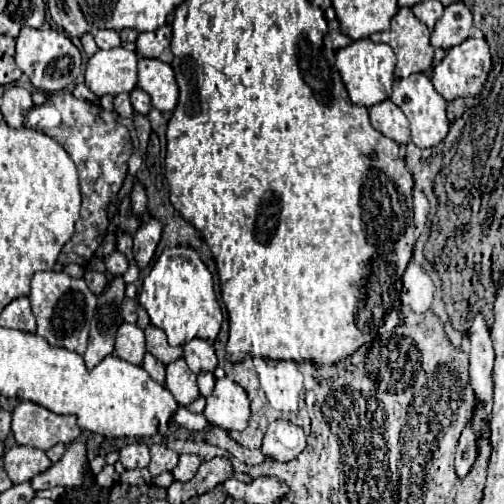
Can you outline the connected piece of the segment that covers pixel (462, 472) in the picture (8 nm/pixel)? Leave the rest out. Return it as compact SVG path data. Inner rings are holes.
M469 424L461 432L461 438L455 448L455 472L459 480L463 480L469 474L469 470L475 464L475 458L477 458L477 434L473 430L473 424Z

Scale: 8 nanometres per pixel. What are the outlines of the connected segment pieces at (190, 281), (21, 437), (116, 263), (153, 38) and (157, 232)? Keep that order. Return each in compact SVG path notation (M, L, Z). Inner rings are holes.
M189 246L163 250L149 276L143 280L139 300L147 310L151 324L161 328L173 346L183 346L193 338L215 342L223 324L223 312L213 288L213 274L207 270L199 254Z
M21 400L13 410L11 430L17 444L29 444L41 450L49 450L55 444L69 444L79 438L81 428L75 416L59 416L51 410Z
M113 250L113 252L105 258L105 266L107 266L107 270L109 270L113 276L123 276L123 274L127 272L127 268L129 268L129 262L127 262L127 258L125 258L119 250Z
M165 24L153 32L141 32L137 42L137 54L143 58L157 58L161 62L171 62L171 26Z
M147 218L143 222L143 226L137 230L137 234L133 236L133 256L139 268L145 268L157 248L157 242L161 238L161 222L155 218Z

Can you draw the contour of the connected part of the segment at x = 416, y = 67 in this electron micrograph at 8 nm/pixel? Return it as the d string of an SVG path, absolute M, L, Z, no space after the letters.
M401 8L393 16L389 32L381 34L381 42L387 42L397 56L397 78L425 72L431 66L435 48L431 46L429 36L427 26L415 18L411 8Z

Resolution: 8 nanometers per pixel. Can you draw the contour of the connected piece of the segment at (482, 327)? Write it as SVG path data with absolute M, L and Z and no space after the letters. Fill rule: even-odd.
M481 314L475 316L469 328L471 352L469 352L469 384L475 394L475 400L487 404L493 400L493 344L489 328Z

